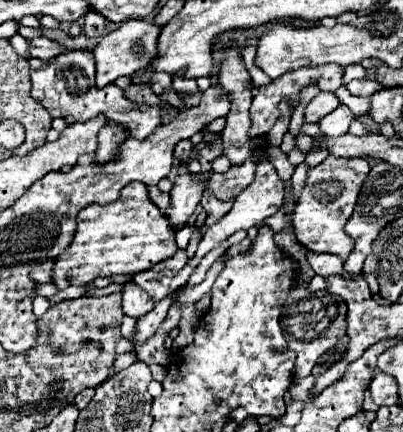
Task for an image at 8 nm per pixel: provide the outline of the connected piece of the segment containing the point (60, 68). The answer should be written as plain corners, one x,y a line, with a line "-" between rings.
66,49
58,57
50,59
40,69
30,71
32,89
30,95
52,115
62,117
68,125
76,121
88,121
100,113
104,113
110,121
126,127
126,131
136,139
146,139
154,129
162,123
160,105
144,105
134,103
124,97
124,91
116,85
98,89
92,85
94,81
94,55
90,51
72,51

